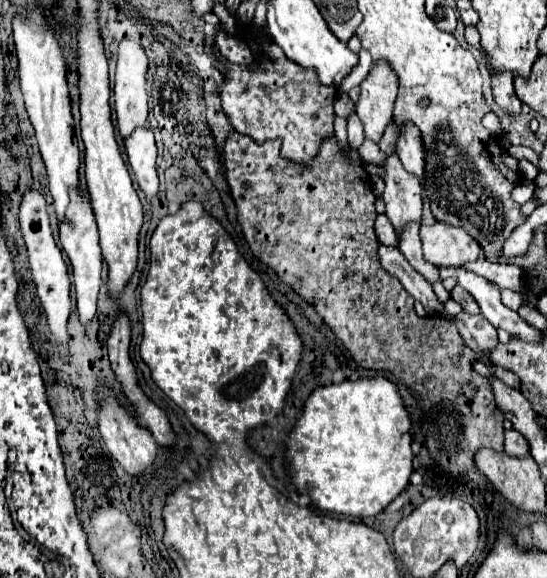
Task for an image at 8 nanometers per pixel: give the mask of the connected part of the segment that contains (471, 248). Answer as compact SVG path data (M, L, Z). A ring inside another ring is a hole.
M447 223L421 225L423 257L437 267L457 267L475 261L481 255L479 245L463 227L449 227Z

